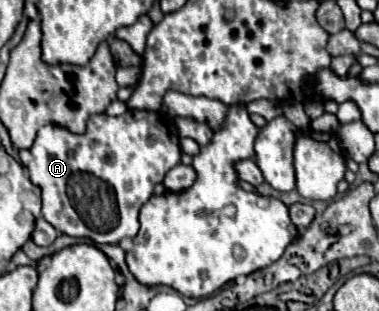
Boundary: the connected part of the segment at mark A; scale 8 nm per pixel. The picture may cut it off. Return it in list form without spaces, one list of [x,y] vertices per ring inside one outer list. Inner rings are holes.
[[[126,111],[120,117],[92,115],[86,133],[74,135],[64,127],[44,125],[30,149],[32,161],[28,165],[30,179],[42,189],[42,215],[62,235],[86,239],[94,245],[116,245],[124,237],[134,237],[140,223],[136,219],[140,207],[152,197],[154,187],[162,183],[164,175],[180,163],[182,151],[178,143],[174,119],[160,111]]]

